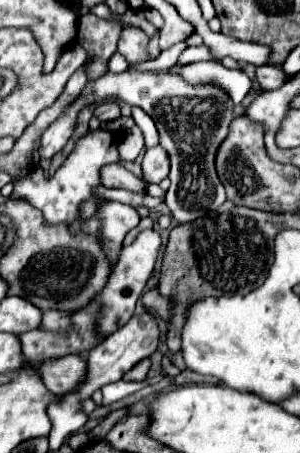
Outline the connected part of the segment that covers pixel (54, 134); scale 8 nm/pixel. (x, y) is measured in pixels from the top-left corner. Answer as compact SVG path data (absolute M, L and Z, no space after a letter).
M107 72L105 76L87 82L79 98L65 106L63 114L43 132L39 150L41 158L53 158L59 150L63 150L75 132L81 110L105 100L119 100L129 106L139 106L153 118L159 132L159 144L171 158L171 186L165 196L165 204L179 224L193 222L195 218L217 210L227 200L225 188L215 172L215 152L229 132L229 124L233 120L233 102L221 88L213 84L187 84L181 76L167 72Z

